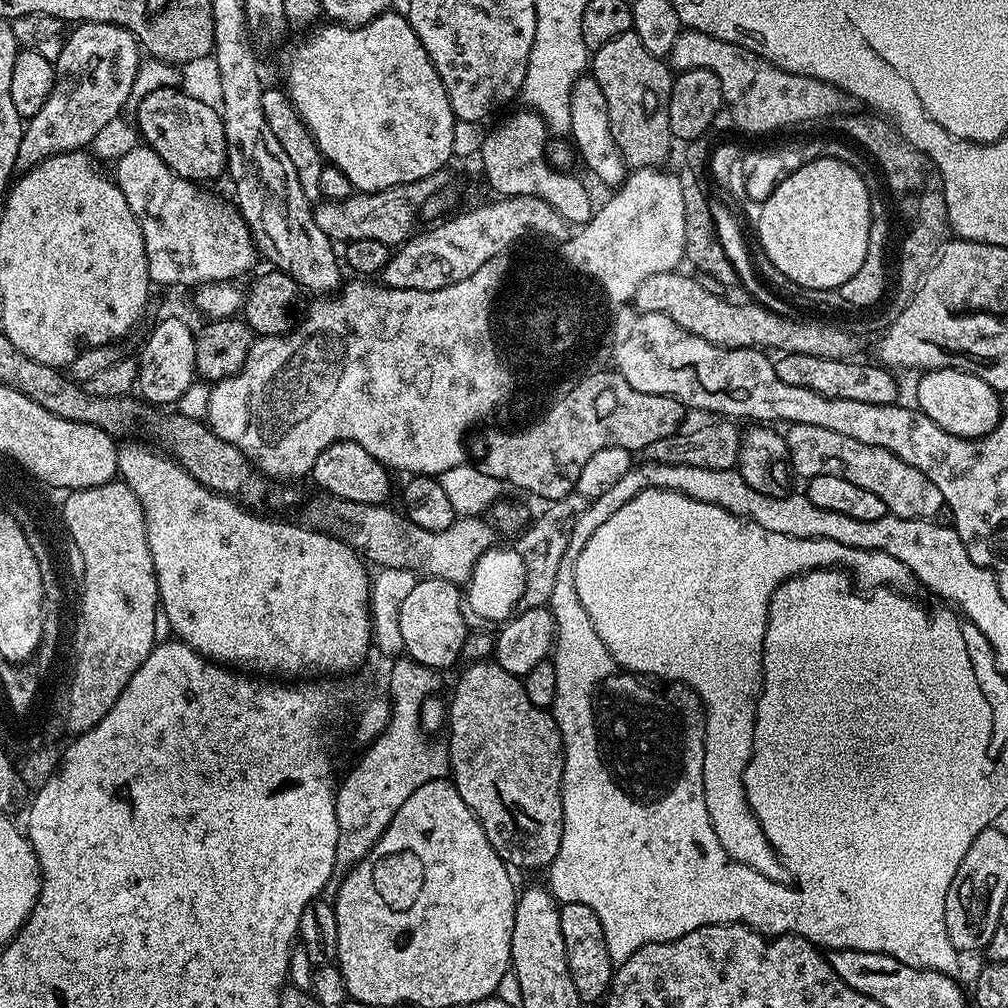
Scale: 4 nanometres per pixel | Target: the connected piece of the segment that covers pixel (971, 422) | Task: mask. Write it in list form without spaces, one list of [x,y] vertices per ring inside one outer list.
[[[933,368],[925,371],[916,384],[915,407],[924,412],[942,430],[958,438],[973,440],[990,434],[1000,421],[1001,393],[963,368]]]

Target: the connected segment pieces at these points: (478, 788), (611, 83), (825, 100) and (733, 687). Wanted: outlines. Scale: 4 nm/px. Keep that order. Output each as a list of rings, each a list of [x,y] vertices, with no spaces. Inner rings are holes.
[[[485,658],[479,662],[472,662],[467,665],[469,668],[456,680],[456,689],[452,692],[452,701],[449,699],[446,704],[446,728],[448,726],[448,766],[452,785],[462,794],[462,802],[470,806],[470,810],[478,818],[490,846],[504,859],[504,863],[516,868],[544,868],[551,865],[552,859],[558,854],[558,846],[562,842],[562,830],[564,829],[564,815],[562,814],[562,774],[564,773],[564,743],[562,734],[556,725],[556,719],[547,708],[534,706],[530,698],[526,698],[526,690],[521,677],[502,670],[502,666]]]
[[[623,32],[591,53],[590,75],[602,86],[602,94],[606,94],[610,134],[614,134],[625,165],[632,170],[663,165],[674,145],[668,117],[674,76],[669,65],[661,57],[650,54],[636,32]]]
[[[691,30],[681,31],[678,42],[674,42],[670,64],[673,69],[685,72],[691,68],[710,70],[722,82],[722,94],[727,111],[732,111],[732,120],[740,128],[748,132],[772,132],[775,128],[784,128],[787,124],[808,124],[811,120],[827,121],[829,118],[843,113],[845,93],[832,84],[824,84],[809,76],[799,76],[793,72],[774,66],[771,60],[754,54],[751,47],[734,46],[730,42],[722,42],[710,34],[702,34]]]
[[[644,487],[634,498],[623,501],[620,507],[614,510],[614,514],[610,514],[610,518],[606,518],[606,522],[602,522],[602,526],[598,526],[598,530],[594,530],[590,542],[586,542],[586,546],[578,554],[574,570],[574,586],[578,590],[578,598],[582,602],[582,606],[586,606],[586,614],[590,614],[590,622],[594,626],[594,630],[598,630],[598,638],[602,638],[606,650],[610,650],[616,663],[633,674],[657,678],[664,682],[689,684],[704,703],[704,800],[710,800],[710,796],[720,796],[724,800],[722,806],[726,806],[728,810],[736,810],[736,802],[744,793],[744,770],[748,766],[748,759],[752,756],[756,698],[760,694],[760,682],[764,672],[767,639],[765,632],[768,625],[768,606],[773,593],[776,592],[777,586],[784,584],[791,576],[799,576],[814,568],[835,566],[850,571],[857,589],[878,590],[889,585],[891,589],[901,594],[911,593],[912,578],[914,580],[912,568],[892,556],[889,551],[851,548],[849,544],[836,542],[827,537],[804,538],[778,533],[755,524],[750,518],[736,516],[722,506],[710,502],[698,502],[686,494],[672,492],[668,488]]]

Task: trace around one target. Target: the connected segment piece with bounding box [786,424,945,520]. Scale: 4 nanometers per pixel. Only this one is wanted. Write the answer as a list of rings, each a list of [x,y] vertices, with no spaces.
[[[791,425],[787,429],[788,463],[791,471],[803,478],[834,474],[854,482],[862,490],[870,490],[882,502],[886,502],[889,513],[903,520],[932,520],[938,508],[945,504],[942,490],[914,466],[902,462],[900,456],[882,450],[882,446],[866,446],[866,442],[854,442],[846,434],[834,430],[822,430],[822,426]]]

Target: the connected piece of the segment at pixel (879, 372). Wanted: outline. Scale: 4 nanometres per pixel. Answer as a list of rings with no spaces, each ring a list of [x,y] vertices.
[[[786,352],[775,357],[776,373],[782,382],[790,386],[802,386],[814,390],[826,398],[850,398],[850,402],[870,402],[871,404],[894,404],[901,399],[900,384],[893,373],[879,363],[856,364],[855,359],[831,360],[810,354]]]

